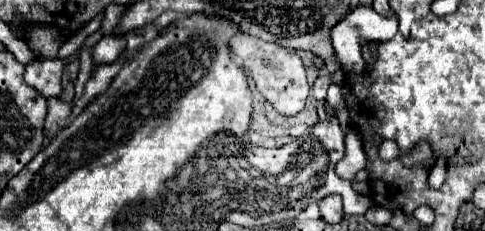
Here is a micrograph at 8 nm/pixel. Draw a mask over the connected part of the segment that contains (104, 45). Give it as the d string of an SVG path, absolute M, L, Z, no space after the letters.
M126 34L102 36L102 40L94 46L94 62L96 64L116 62L124 50L126 50Z

